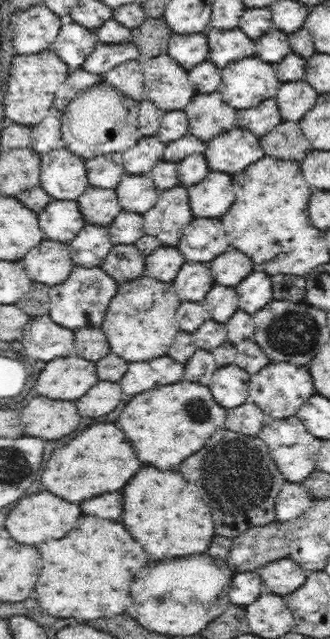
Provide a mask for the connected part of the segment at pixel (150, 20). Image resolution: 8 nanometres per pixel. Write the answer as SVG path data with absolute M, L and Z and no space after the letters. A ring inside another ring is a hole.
M146 16L139 27L133 28L132 42L138 47L141 55L153 57L168 53L168 41L173 31L164 16Z

